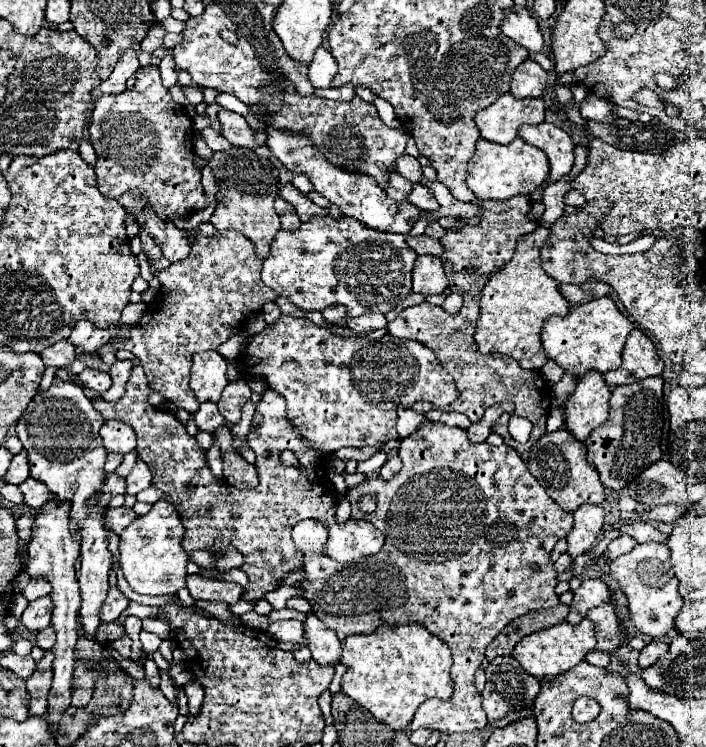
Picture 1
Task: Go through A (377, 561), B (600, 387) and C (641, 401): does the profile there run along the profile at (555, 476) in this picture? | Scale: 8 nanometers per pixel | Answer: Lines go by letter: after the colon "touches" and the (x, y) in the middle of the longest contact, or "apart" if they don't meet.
A: touches (545, 489)
B: touches (573, 434)
C: touches (594, 466)

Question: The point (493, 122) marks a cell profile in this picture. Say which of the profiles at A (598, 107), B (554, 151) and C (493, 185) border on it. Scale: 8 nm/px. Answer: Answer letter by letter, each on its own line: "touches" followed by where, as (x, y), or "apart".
A: apart
B: touches (530, 124)
C: touches (498, 143)

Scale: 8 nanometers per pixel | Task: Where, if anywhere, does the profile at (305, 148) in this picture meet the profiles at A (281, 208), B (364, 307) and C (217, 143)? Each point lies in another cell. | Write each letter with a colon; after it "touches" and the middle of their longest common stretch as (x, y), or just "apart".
A: apart
B: touches (372, 227)
C: apart

